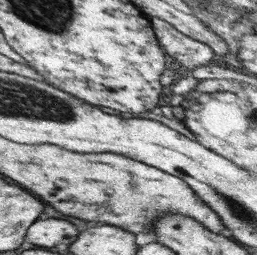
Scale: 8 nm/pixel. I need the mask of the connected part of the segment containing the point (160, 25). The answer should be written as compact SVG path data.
M149 17L149 21L159 46L180 64L183 74L187 75L194 68L208 64L216 55L210 46L182 34L169 22L158 17Z

